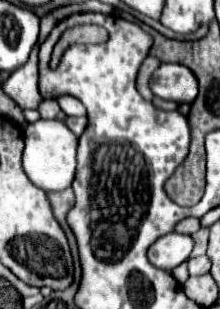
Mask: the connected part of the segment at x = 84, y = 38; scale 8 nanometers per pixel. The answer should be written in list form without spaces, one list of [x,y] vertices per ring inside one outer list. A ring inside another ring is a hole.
[[[86,24],[86,26],[76,26],[76,28],[68,28],[58,44],[54,46],[54,52],[60,54],[64,52],[68,46],[72,44],[100,44],[104,42],[104,38],[108,38],[108,32],[102,28],[102,26],[92,26],[92,24]]]

